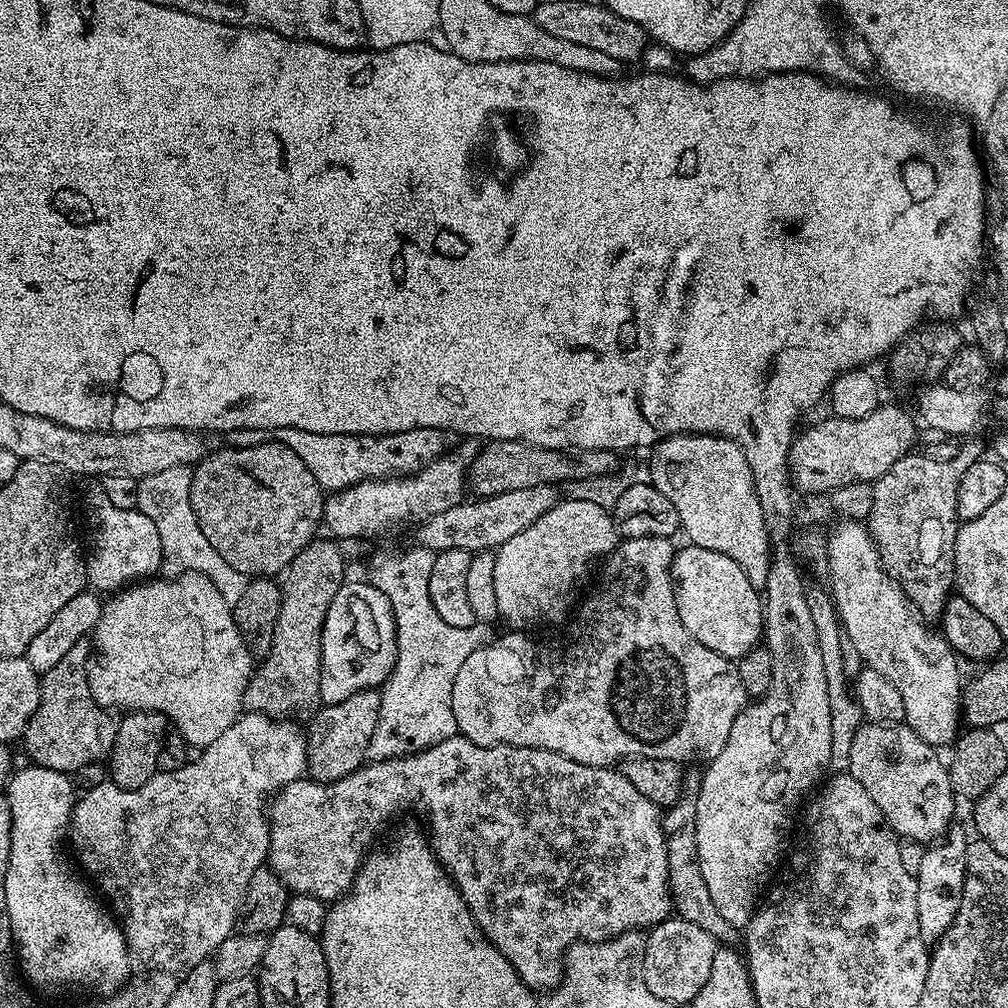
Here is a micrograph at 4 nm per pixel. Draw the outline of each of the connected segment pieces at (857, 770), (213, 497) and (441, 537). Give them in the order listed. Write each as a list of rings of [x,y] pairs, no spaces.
[[[865,723],[858,730],[856,741],[850,746],[850,762],[847,773],[862,784],[866,793],[874,800],[875,806],[881,811],[885,822],[892,828],[896,836],[904,840],[914,840],[925,846],[939,841],[949,831],[953,823],[952,815],[956,812],[958,797],[952,791],[952,783],[948,777],[945,761],[935,747],[927,744],[914,730],[907,726],[890,724]]]
[[[269,442],[269,444],[252,444],[249,448],[220,448],[217,452],[209,451],[204,459],[191,469],[191,474],[190,506],[194,510],[202,534],[206,534],[206,542],[210,542],[210,546],[214,546],[214,550],[218,550],[218,554],[222,554],[222,558],[226,558],[226,562],[230,562],[230,566],[234,566],[234,570],[238,570],[243,576],[249,578],[279,577],[292,565],[297,554],[307,544],[317,539],[319,532],[316,531],[321,531],[326,492],[320,487],[313,474],[310,474],[305,463],[286,445]]]
[[[553,485],[534,486],[526,490],[506,490],[506,494],[482,496],[458,506],[450,506],[450,510],[442,510],[442,514],[434,514],[426,522],[415,529],[415,543],[429,552],[445,552],[446,550],[466,550],[473,554],[490,552],[501,548],[514,534],[522,534],[538,520],[546,510],[558,503],[557,489]]]

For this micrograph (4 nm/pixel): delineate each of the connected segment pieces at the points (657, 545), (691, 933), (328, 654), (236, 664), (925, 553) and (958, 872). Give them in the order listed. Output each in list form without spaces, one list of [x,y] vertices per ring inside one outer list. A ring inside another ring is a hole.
[[[647,536],[646,538],[634,538],[633,540],[621,539],[617,543],[613,552],[609,552],[603,561],[604,573],[600,576],[600,585],[589,594],[584,600],[584,605],[576,612],[576,617],[572,620],[572,625],[565,630],[564,636],[560,636],[557,640],[535,640],[534,637],[528,636],[524,630],[508,630],[505,636],[497,635],[491,644],[482,646],[481,649],[475,650],[470,658],[466,659],[458,676],[454,678],[453,684],[453,714],[457,722],[457,730],[459,735],[466,737],[470,742],[474,742],[478,746],[494,746],[495,744],[509,744],[510,746],[518,746],[519,748],[541,748],[542,750],[550,750],[554,754],[562,754],[566,758],[570,758],[574,762],[578,762],[582,766],[594,766],[595,768],[612,768],[621,762],[631,760],[633,758],[643,758],[646,760],[675,760],[677,762],[685,762],[684,760],[704,760],[710,762],[722,750],[722,746],[726,746],[726,738],[730,738],[730,726],[734,726],[734,720],[738,718],[738,714],[749,703],[750,697],[748,691],[742,686],[742,678],[738,678],[738,670],[733,661],[727,660],[722,654],[714,654],[714,650],[706,650],[706,646],[702,646],[702,642],[698,642],[694,638],[694,634],[690,634],[690,630],[686,630],[686,626],[682,626],[682,618],[678,618],[678,606],[676,605],[676,590],[672,586],[672,559],[677,554],[677,549],[672,548],[673,541],[667,536]]]
[[[669,918],[655,925],[644,942],[644,977],[650,994],[658,994],[658,998],[678,1006],[691,1005],[698,990],[706,986],[706,978],[710,978],[710,965],[717,947],[715,938],[702,930],[702,926],[694,926],[694,922]]]
[[[368,582],[344,583],[326,610],[320,645],[320,698],[324,704],[337,704],[355,692],[379,689],[396,664],[395,616],[386,595]]]
[[[185,572],[182,576],[164,578],[168,580],[160,579],[161,578],[149,578],[143,582],[137,582],[115,593],[115,595],[109,599],[112,601],[110,601],[109,604],[107,601],[107,603],[103,605],[100,620],[96,624],[96,631],[94,633],[94,648],[98,653],[95,657],[95,660],[97,659],[96,665],[94,665],[94,660],[94,663],[88,668],[90,694],[94,698],[96,705],[105,710],[124,708],[120,710],[161,712],[168,720],[169,725],[180,733],[182,739],[184,739],[189,746],[196,750],[203,750],[206,746],[210,746],[210,742],[215,742],[217,738],[222,738],[222,734],[226,734],[226,730],[230,730],[232,723],[241,715],[244,691],[248,683],[252,681],[254,657],[252,651],[246,646],[246,642],[234,622],[230,602],[226,598],[222,598],[222,594],[218,594],[218,586],[214,586],[214,582],[210,582],[210,578],[199,576],[197,572]]]
[[[972,438],[961,443],[956,456],[949,461],[916,455],[903,456],[882,474],[882,478],[871,481],[874,502],[870,505],[866,527],[889,578],[899,584],[925,621],[936,622],[944,613],[956,583],[956,491],[962,482],[962,474],[966,474],[974,461],[981,459],[982,452],[979,442]]]
[[[953,827],[939,842],[925,847],[921,869],[915,874],[918,886],[918,926],[922,930],[924,943],[932,946],[954,922],[958,906],[962,902],[962,886],[966,870],[966,849],[969,841],[964,832]]]

